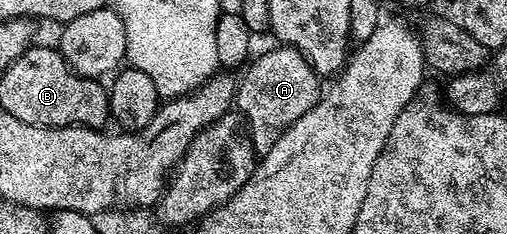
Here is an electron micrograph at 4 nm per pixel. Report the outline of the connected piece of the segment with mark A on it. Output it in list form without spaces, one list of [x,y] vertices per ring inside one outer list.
[[[274,46],[271,52],[264,53],[259,60],[251,59],[242,74],[238,80],[236,108],[239,108],[237,111],[244,121],[245,131],[250,137],[255,153],[264,154],[272,150],[272,146],[276,146],[279,138],[300,117],[317,106],[320,77],[314,67],[306,61],[304,54],[285,46]]]

